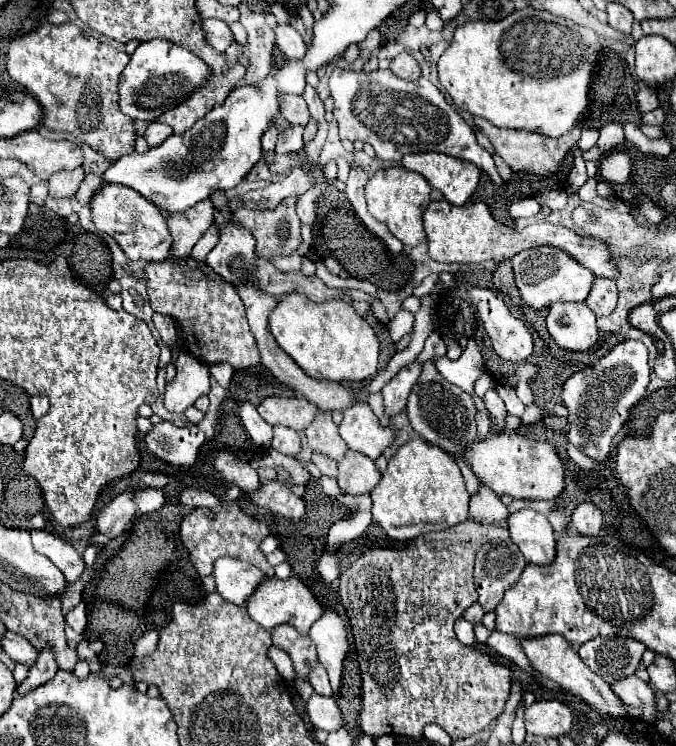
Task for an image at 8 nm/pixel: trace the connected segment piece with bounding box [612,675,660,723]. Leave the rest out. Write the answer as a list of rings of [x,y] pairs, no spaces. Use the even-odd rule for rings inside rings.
[[[636,675],[616,681],[612,685],[612,689],[626,705],[640,707],[648,723],[652,723],[656,719],[656,715],[660,715],[660,711],[656,709],[656,697],[654,697],[652,687],[648,683],[644,683],[642,679],[638,679]]]

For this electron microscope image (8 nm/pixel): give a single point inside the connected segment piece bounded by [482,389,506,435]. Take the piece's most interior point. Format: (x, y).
(494, 404)

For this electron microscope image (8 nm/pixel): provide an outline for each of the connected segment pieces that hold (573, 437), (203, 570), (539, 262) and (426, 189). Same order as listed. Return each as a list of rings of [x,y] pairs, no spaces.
[[[622,341],[608,355],[600,357],[592,367],[586,367],[562,385],[562,401],[568,409],[568,441],[576,445],[586,457],[604,461],[610,455],[614,435],[628,421],[630,409],[642,399],[650,381],[648,351],[640,341]]]
[[[224,503],[228,505],[228,511],[216,511],[214,517],[206,515],[206,509],[196,509],[190,515],[184,517],[180,531],[182,531],[182,543],[186,545],[186,549],[190,551],[190,561],[196,567],[200,577],[208,577],[212,575],[212,567],[214,561],[218,557],[236,557],[240,561],[246,561],[258,569],[262,569],[268,575],[274,575],[274,567],[268,565],[266,557],[260,553],[258,545],[260,541],[270,533],[268,525],[264,521],[256,521],[250,515],[246,515],[244,511],[240,511],[238,503]]]
[[[552,245],[522,251],[512,259],[512,265],[520,295],[534,309],[546,309],[554,301],[586,301],[592,283],[596,281],[596,275],[590,269],[578,265],[578,261]]]
[[[388,167],[376,171],[368,183],[366,183],[366,201],[368,201],[368,211],[374,219],[382,221],[388,225],[390,233],[398,237],[404,245],[416,247],[426,239],[426,231],[422,225],[422,215],[430,203],[430,191],[432,187],[428,181],[414,171],[408,171],[404,167]]]

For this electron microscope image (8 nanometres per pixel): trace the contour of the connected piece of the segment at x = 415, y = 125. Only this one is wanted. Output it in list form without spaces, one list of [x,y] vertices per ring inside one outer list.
[[[336,67],[330,75],[330,95],[334,99],[334,117],[338,121],[340,139],[360,139],[370,143],[376,157],[384,161],[400,161],[408,153],[422,151],[438,151],[466,159],[486,171],[496,187],[502,187],[492,155],[478,145],[474,131],[428,79],[402,81],[400,77],[394,77],[390,69],[364,73]]]

